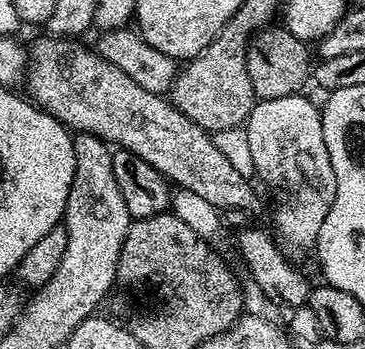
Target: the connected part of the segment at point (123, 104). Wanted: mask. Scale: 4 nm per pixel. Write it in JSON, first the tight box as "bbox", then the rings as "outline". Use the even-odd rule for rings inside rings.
{"bbox":[25,36,261,214],"outline":[[[58,36],[42,37],[32,44],[31,52],[29,48],[25,69],[26,93],[40,110],[52,114],[58,122],[62,122],[72,131],[95,134],[108,144],[118,144],[122,149],[141,156],[141,160],[153,164],[153,168],[157,168],[157,172],[161,172],[168,181],[191,190],[199,199],[217,207],[217,210],[239,208],[248,210],[251,214],[260,210],[261,202],[251,186],[252,183],[229,163],[210,133],[184,116],[164,95],[151,94],[141,88],[121,68],[103,58],[92,47],[90,50],[89,47],[82,46],[79,40]]]}

